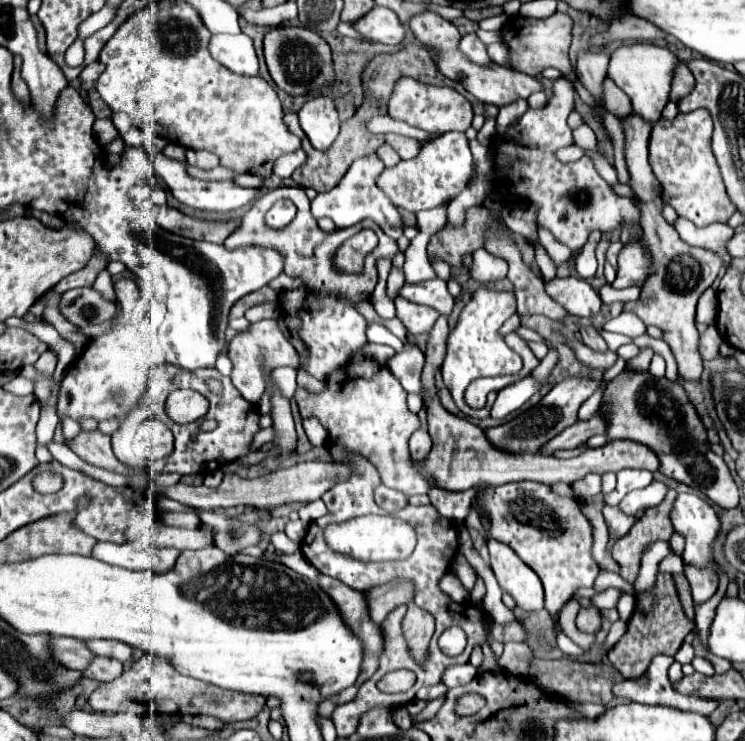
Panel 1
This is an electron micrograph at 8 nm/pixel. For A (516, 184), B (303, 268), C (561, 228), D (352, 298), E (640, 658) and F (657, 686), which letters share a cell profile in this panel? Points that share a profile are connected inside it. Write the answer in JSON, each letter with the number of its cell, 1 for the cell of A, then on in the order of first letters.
{"A":1,"B":2,"C":1,"D":2,"E":3,"F":4}

